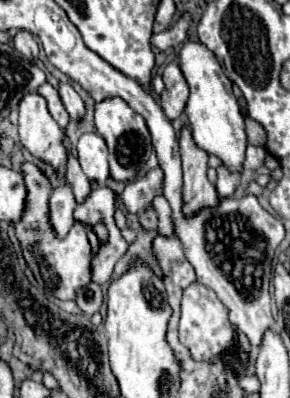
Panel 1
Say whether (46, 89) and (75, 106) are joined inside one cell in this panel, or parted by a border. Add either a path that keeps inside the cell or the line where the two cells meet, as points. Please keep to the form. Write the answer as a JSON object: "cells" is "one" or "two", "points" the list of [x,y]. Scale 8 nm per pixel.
{"cells":"two","points":[[57,86],[62,104],[64,104],[64,108],[68,111],[71,119]]}

